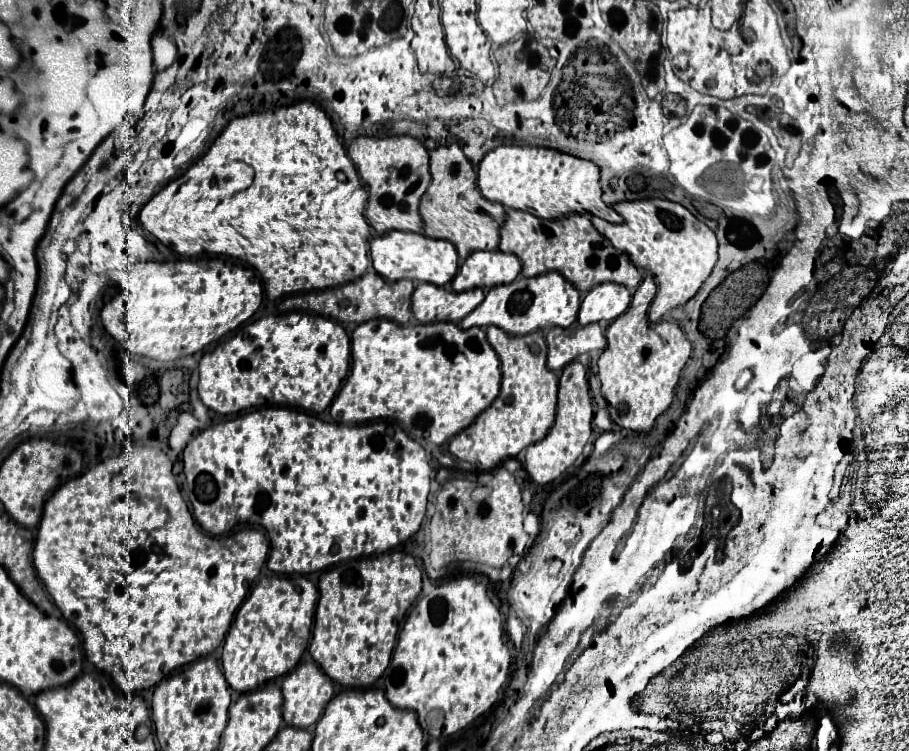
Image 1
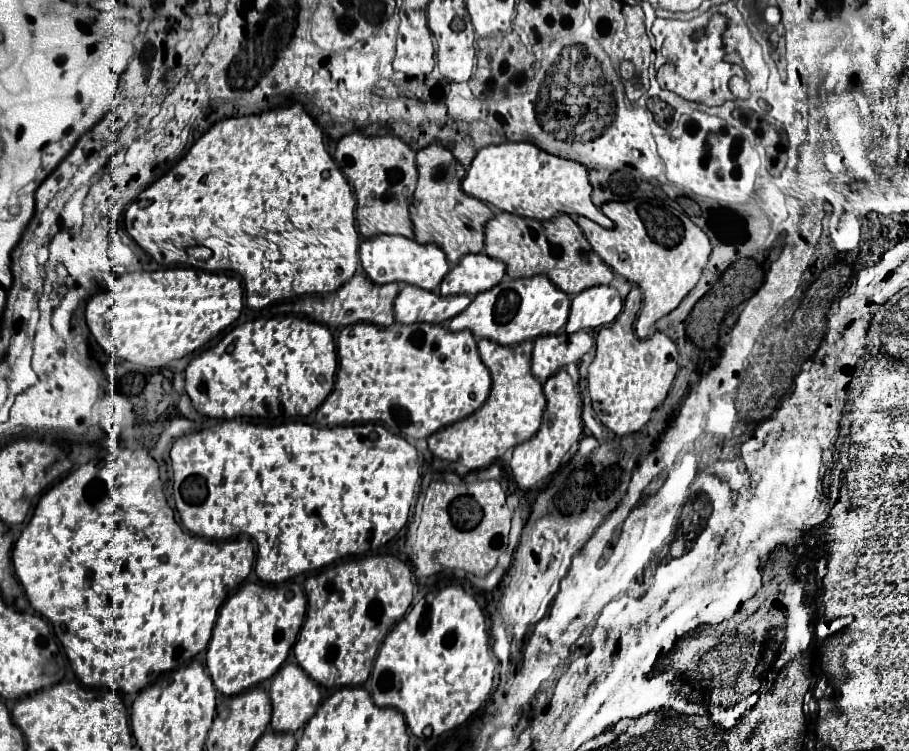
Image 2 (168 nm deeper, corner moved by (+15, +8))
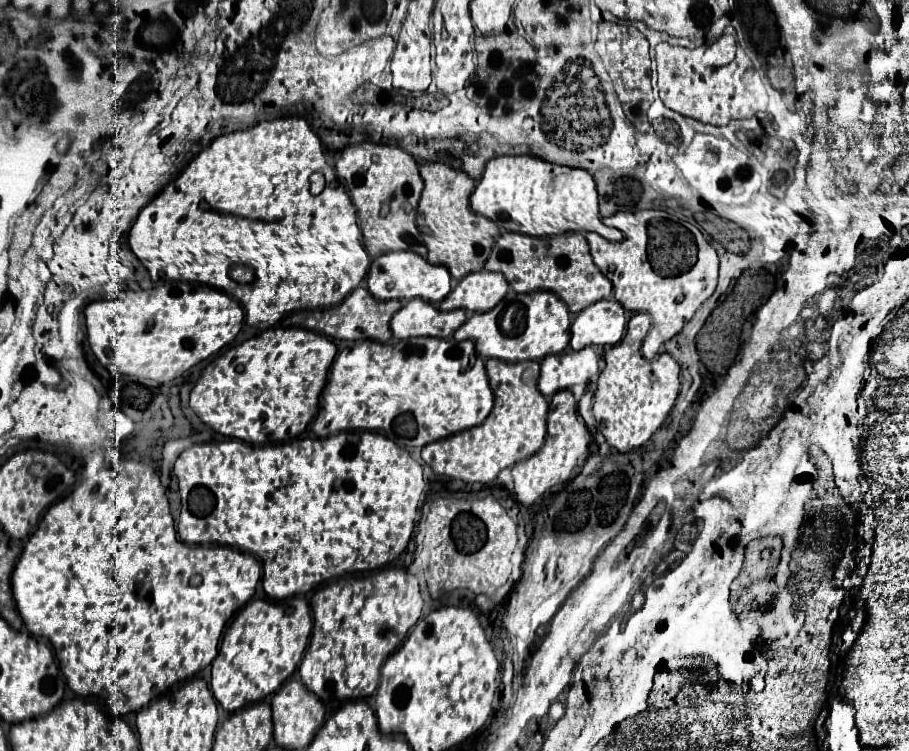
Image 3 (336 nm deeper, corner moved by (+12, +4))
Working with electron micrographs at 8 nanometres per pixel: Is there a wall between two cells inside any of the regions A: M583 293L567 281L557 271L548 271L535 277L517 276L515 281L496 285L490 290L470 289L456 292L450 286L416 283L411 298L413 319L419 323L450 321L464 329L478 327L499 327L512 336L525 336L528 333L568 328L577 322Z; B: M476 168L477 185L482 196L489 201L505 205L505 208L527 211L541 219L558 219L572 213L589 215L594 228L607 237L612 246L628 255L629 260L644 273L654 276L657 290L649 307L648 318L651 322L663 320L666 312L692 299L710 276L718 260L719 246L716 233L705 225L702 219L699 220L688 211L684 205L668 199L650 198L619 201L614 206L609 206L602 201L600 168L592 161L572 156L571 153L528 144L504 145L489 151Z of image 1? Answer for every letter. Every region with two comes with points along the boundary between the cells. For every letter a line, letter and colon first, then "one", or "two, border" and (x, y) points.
A: two, border (486, 291), (481, 302), (458, 323)
B: two, border (613, 206), (622, 218), (622, 221), (619, 223), (609, 222), (599, 216), (589, 216)

